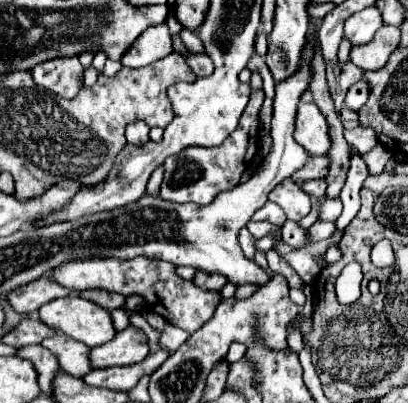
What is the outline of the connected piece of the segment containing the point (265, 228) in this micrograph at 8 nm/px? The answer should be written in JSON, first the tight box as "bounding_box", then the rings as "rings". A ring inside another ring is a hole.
{"bounding_box":[247,221,281,249],"rings":[[[249,221],[247,223],[247,229],[251,231],[251,235],[255,239],[261,239],[265,235],[273,235],[275,241],[273,241],[273,249],[277,249],[277,245],[281,243],[281,227],[275,227],[271,223],[255,223],[255,221]]]}

